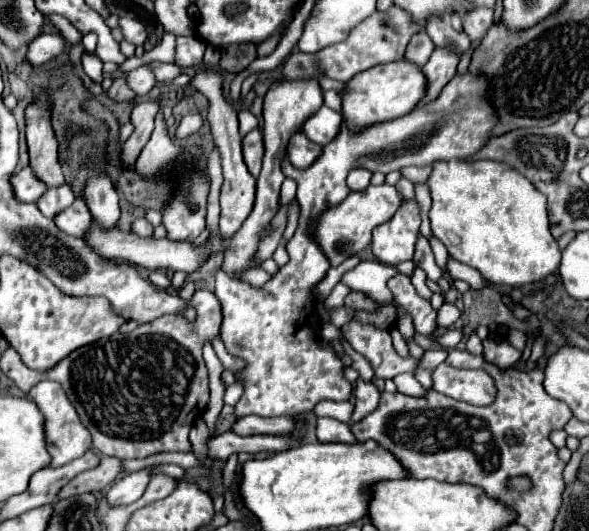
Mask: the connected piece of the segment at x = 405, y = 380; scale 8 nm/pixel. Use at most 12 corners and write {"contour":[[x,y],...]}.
{"contour":[[413,373],[393,377],[397,391],[419,397],[425,389],[415,381]]}

